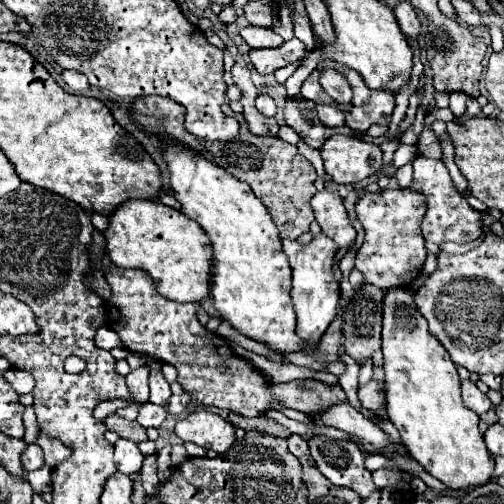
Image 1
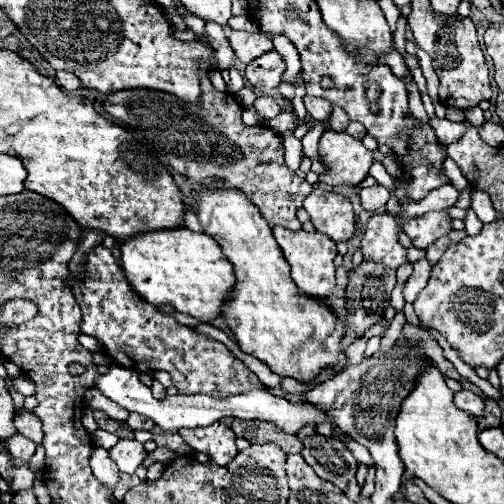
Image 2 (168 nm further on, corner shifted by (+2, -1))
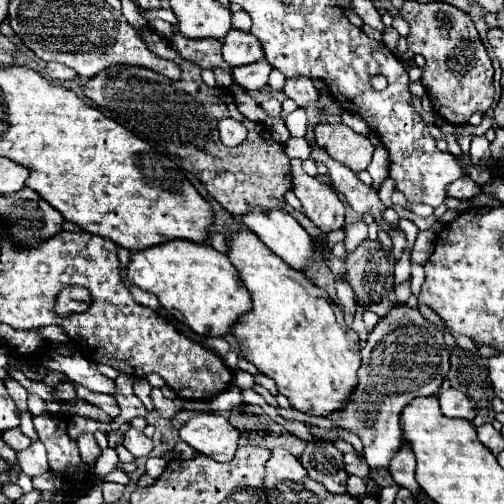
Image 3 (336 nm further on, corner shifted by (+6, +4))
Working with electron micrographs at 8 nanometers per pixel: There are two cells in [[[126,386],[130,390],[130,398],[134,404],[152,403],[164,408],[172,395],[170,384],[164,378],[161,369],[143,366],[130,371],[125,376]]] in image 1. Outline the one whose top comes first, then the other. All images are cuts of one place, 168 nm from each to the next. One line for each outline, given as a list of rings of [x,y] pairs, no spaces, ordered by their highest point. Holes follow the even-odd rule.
[[[145,363],[143,366],[130,371],[125,376],[126,386],[130,390],[130,398],[134,404],[145,404],[149,402],[149,368]]]
[[[149,368],[149,402],[164,408],[172,395],[170,384],[161,369]]]

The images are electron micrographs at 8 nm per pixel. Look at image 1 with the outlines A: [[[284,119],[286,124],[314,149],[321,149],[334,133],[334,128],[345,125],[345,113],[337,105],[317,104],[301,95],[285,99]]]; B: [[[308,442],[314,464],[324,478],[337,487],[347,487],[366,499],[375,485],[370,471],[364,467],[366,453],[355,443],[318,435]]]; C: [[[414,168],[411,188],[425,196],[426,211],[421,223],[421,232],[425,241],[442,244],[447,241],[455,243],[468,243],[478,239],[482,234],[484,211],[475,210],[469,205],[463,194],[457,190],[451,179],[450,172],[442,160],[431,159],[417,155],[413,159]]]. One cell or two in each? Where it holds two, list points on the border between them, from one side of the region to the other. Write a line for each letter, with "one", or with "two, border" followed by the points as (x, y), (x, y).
A: two, border (317, 104), (314, 107), (318, 118), (326, 126), (333, 128)
B: one
C: one

